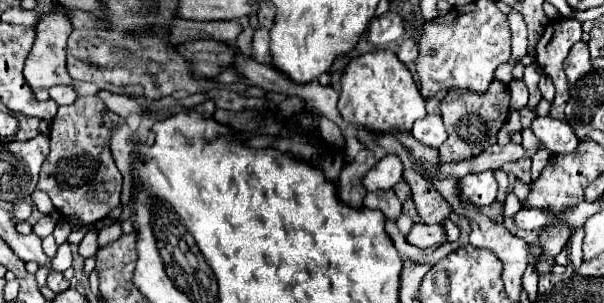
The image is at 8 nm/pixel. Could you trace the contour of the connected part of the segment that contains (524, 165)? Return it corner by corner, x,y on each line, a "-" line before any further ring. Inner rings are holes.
523,158
523,160
517,160
517,162
509,162
509,164
503,165
502,169
511,174
515,174
517,178
521,178
523,182
531,182
529,180
529,174
531,174
531,160
529,158

